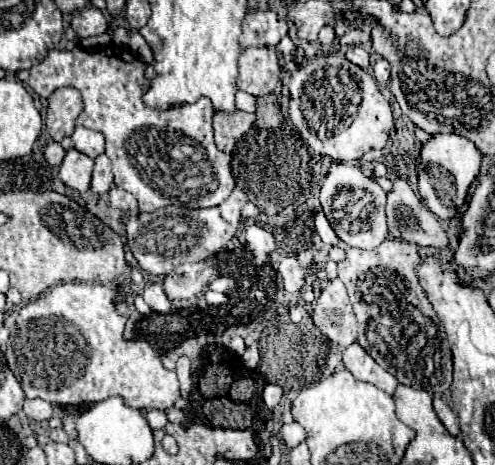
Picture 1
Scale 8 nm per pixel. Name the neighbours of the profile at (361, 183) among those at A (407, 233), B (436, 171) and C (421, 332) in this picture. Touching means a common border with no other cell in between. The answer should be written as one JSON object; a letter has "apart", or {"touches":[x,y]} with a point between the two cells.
{"A":{"touches":[386,215]},"B":"apart","C":{"touches":[370,249]}}

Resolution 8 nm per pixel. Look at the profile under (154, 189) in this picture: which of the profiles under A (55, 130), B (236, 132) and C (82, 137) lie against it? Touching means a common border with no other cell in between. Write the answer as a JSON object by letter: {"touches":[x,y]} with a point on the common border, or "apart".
{"A":{"touches":[80,94]},"B":{"touches":[214,139]},"C":{"touches":[96,130]}}

